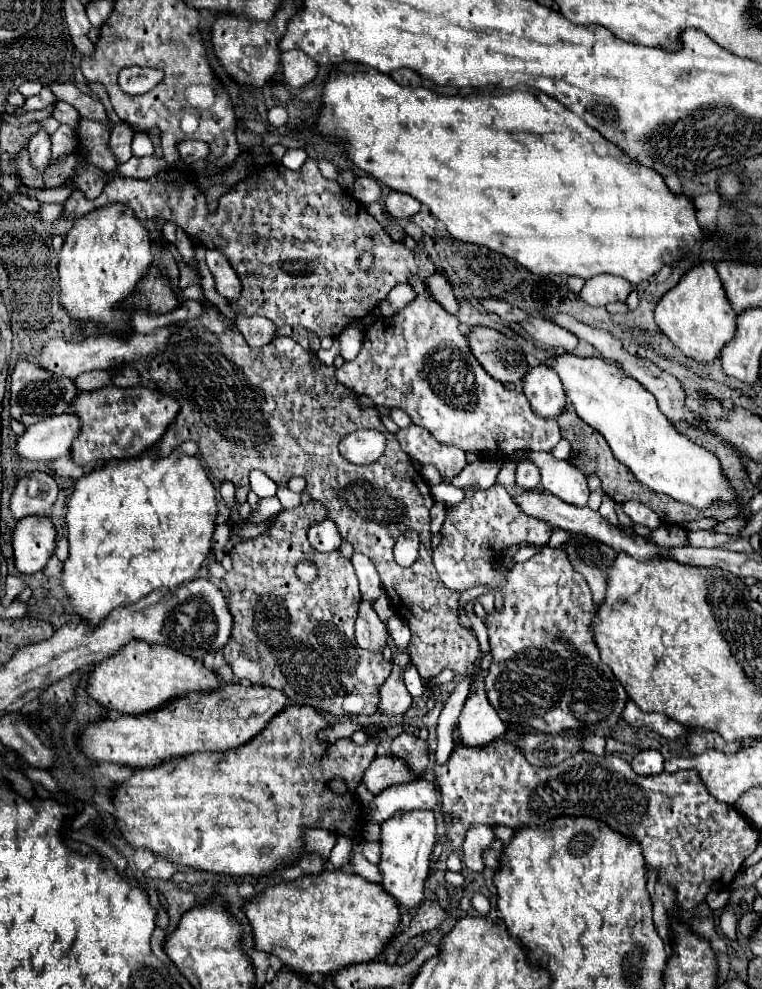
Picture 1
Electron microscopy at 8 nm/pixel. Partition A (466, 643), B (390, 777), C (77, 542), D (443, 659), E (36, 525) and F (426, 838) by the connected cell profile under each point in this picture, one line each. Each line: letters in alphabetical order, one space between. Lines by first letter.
A D
B
C
E
F

